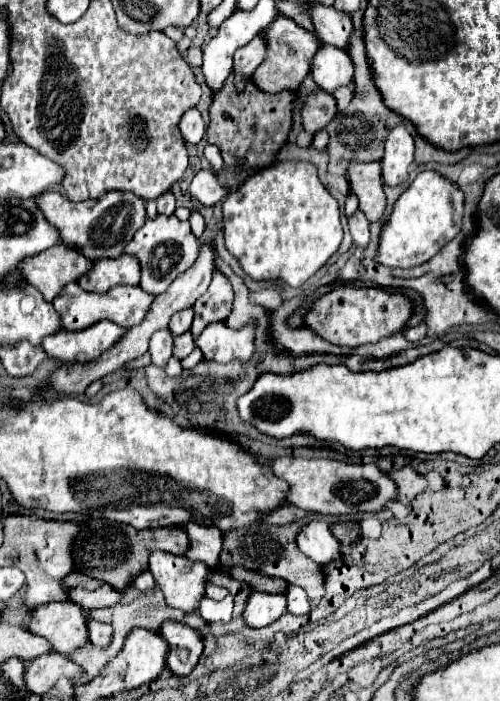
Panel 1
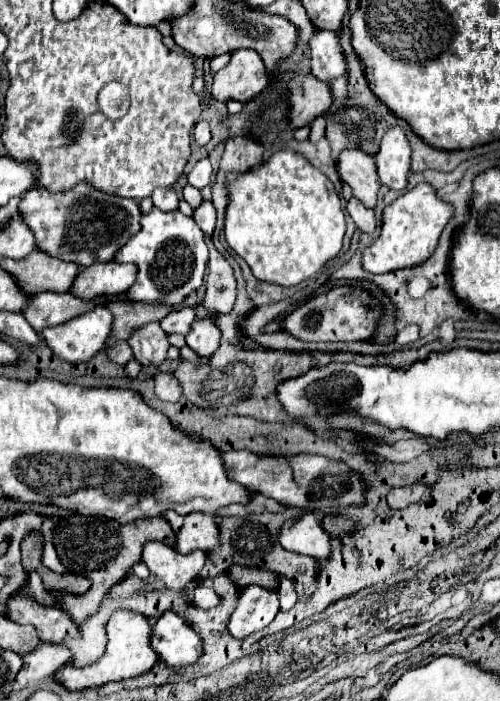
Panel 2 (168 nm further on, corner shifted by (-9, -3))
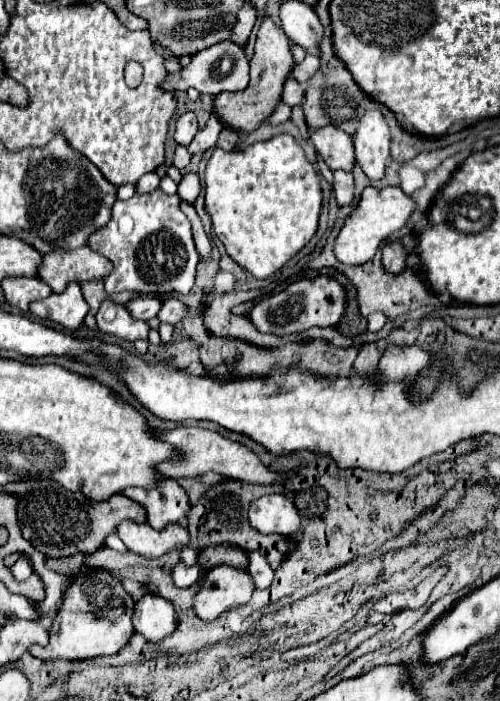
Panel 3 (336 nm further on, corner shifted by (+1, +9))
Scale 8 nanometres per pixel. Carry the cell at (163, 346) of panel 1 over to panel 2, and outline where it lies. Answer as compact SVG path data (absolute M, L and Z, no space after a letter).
M150 322L136 330L128 344L134 350L134 358L146 366L160 366L166 360L166 352L170 348L168 334L160 328L160 322Z

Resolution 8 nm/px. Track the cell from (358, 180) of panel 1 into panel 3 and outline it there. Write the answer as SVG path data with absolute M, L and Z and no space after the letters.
M334 126L324 128L308 128L310 140L316 146L316 152L328 164L330 170L344 168L346 172L354 166L354 152L352 152L352 138L346 132L340 132Z

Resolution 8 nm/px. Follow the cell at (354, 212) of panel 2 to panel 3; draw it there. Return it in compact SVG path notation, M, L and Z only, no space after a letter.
M334 170L332 190L334 190L334 198L336 198L338 206L350 204L352 202L352 196L354 196L354 180L352 180L352 174L346 172L346 170Z

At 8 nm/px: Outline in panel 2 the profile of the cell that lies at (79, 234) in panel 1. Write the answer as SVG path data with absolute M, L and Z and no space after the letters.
M86 184L74 188L74 192L50 192L36 186L20 200L22 214L38 240L38 248L50 256L90 266L94 262L112 262L116 252L140 230L140 204L130 198L110 196L98 192Z

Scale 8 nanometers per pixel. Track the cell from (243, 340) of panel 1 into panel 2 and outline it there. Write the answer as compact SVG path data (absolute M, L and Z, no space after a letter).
M200 318L198 324L194 324L194 328L190 330L190 334L186 336L186 344L194 352L198 352L200 356L210 358L218 350L220 338L222 338L222 332L214 324L214 320L212 318Z

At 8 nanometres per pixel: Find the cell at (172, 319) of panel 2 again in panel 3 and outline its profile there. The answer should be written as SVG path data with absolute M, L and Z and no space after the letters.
M138 296L126 302L126 310L138 320L148 320L148 318L154 318L156 312L160 310L160 300L156 296Z

